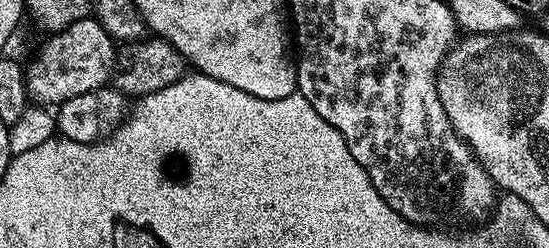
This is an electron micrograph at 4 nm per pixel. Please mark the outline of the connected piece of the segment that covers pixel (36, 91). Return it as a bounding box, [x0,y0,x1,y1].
[26,17,118,105]

